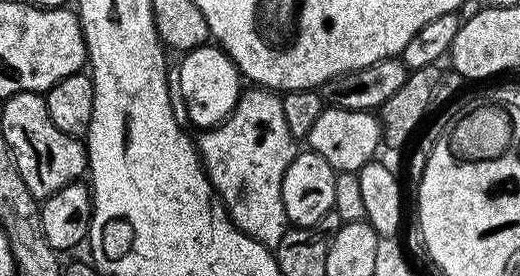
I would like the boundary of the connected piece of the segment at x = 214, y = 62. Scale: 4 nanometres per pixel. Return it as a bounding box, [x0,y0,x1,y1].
[176,42,244,130]

